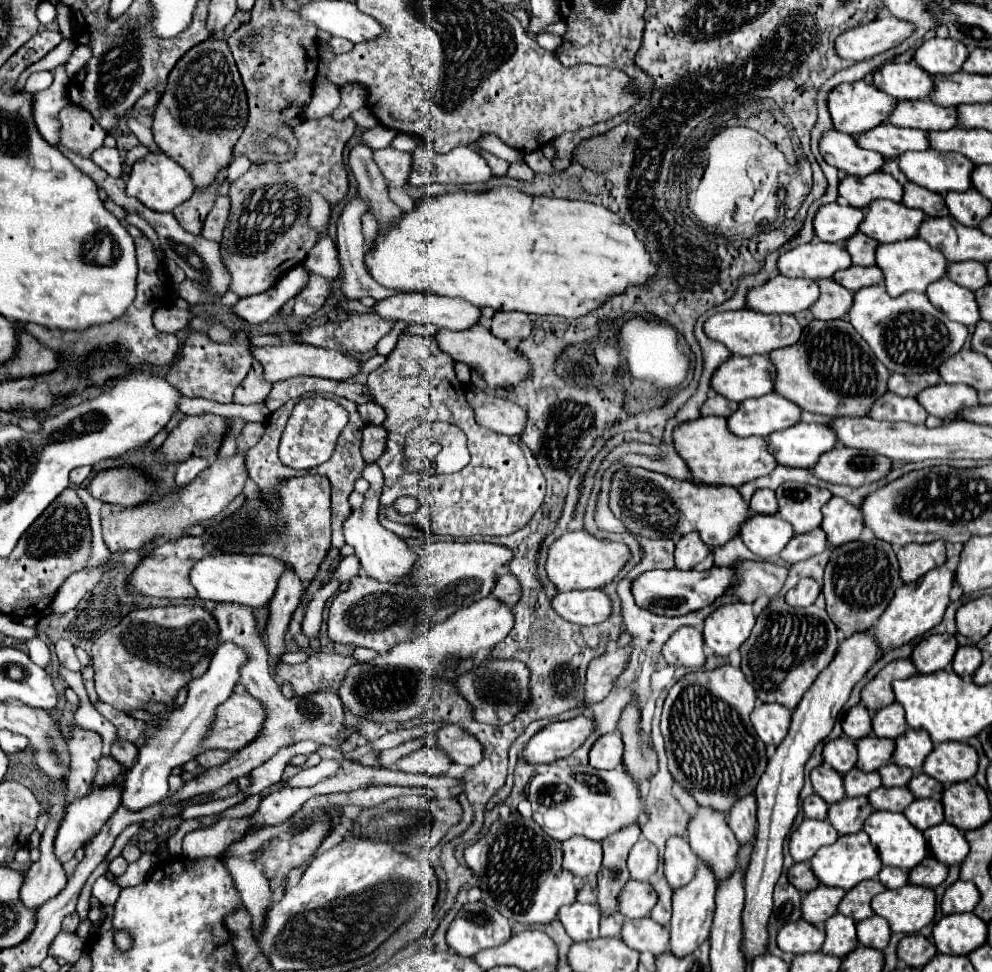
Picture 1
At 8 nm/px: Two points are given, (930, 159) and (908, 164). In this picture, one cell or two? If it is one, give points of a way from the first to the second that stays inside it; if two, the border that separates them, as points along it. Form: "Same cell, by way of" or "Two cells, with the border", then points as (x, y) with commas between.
Same cell, by way of (919, 159)

